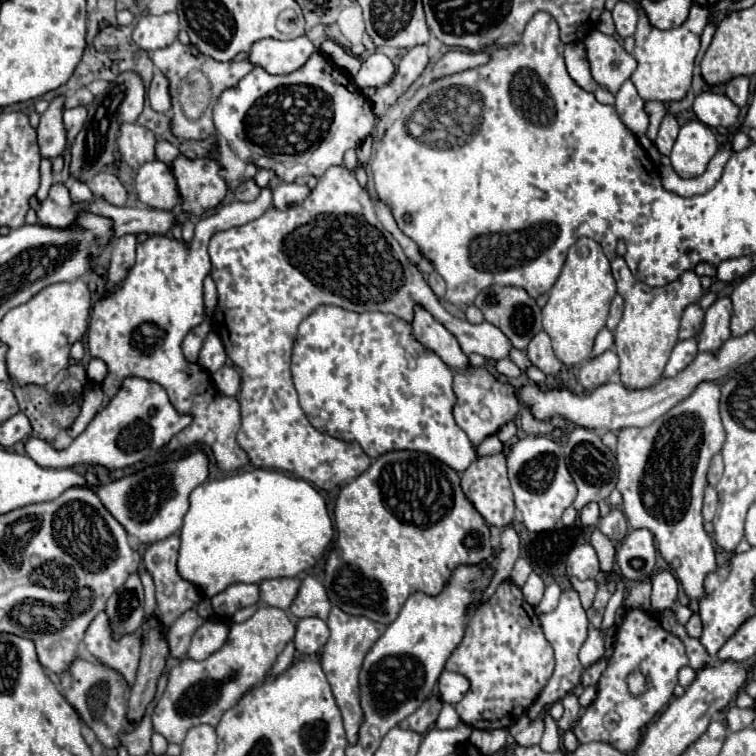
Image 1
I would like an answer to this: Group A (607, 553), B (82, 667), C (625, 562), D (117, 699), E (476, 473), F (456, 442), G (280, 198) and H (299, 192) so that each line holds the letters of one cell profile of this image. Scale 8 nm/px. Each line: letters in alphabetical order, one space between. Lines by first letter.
A
B D
C
E
F
G H

